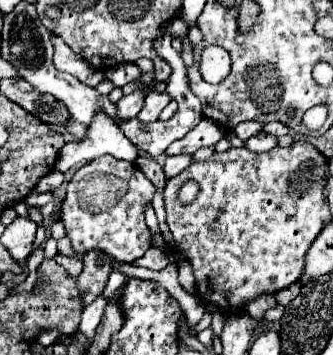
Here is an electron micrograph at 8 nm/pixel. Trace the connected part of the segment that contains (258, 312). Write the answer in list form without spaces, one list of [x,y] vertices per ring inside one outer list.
[[[262,294],[262,296],[256,296],[256,298],[248,300],[246,306],[244,306],[244,310],[246,310],[252,318],[262,320],[262,318],[264,318],[264,312],[266,312],[268,308],[272,308],[272,306],[276,306],[274,296],[272,296],[272,294]]]

